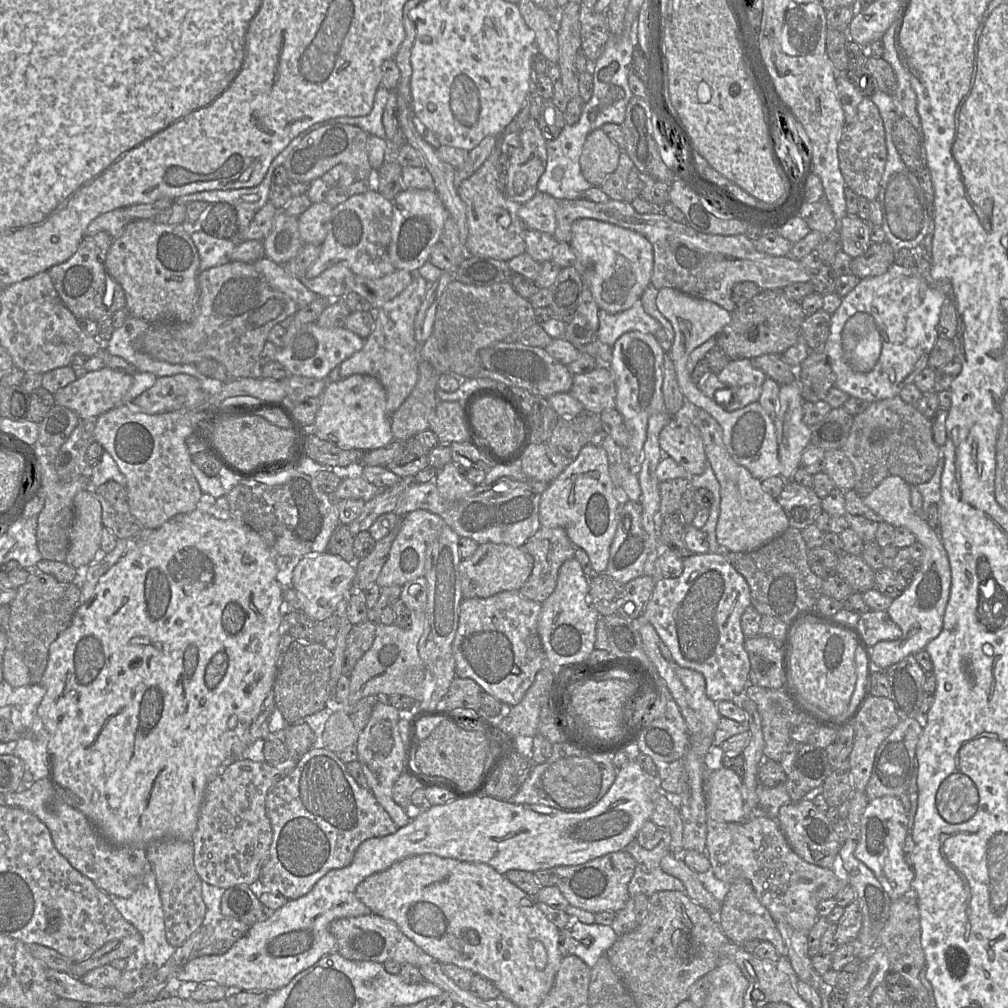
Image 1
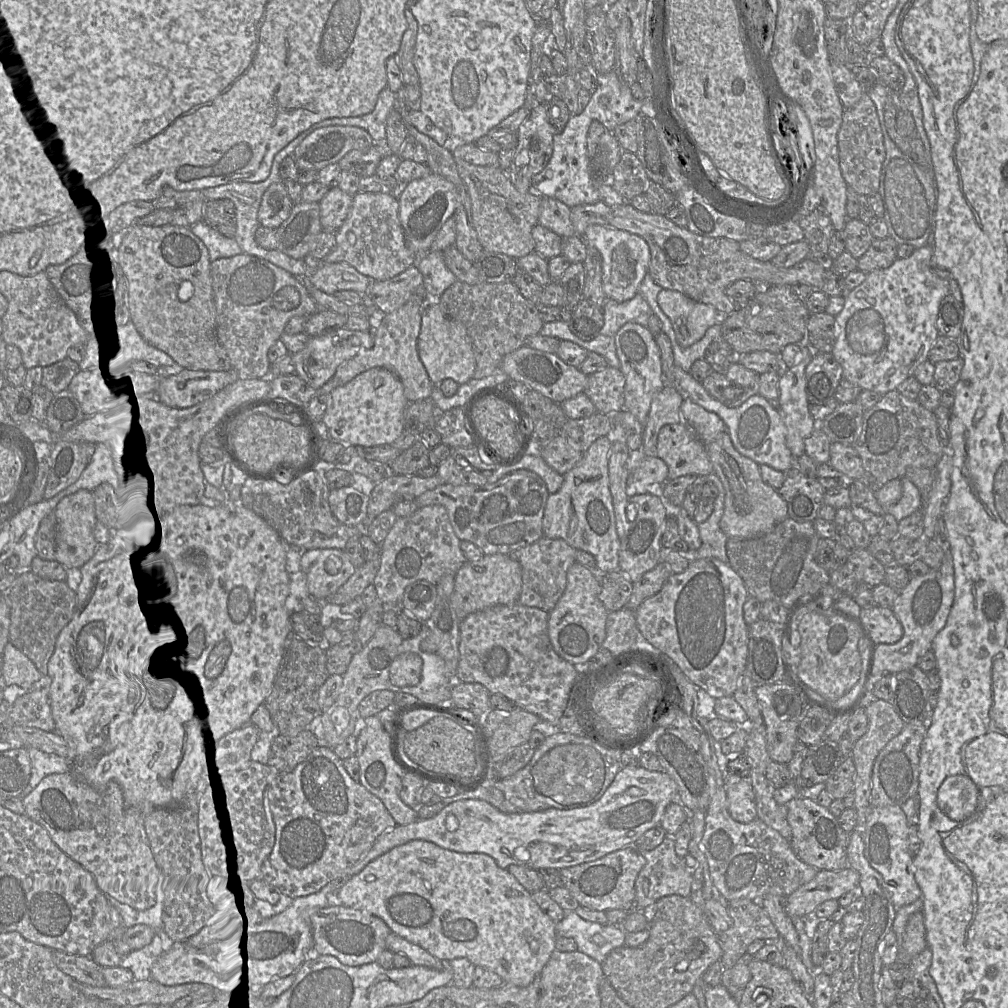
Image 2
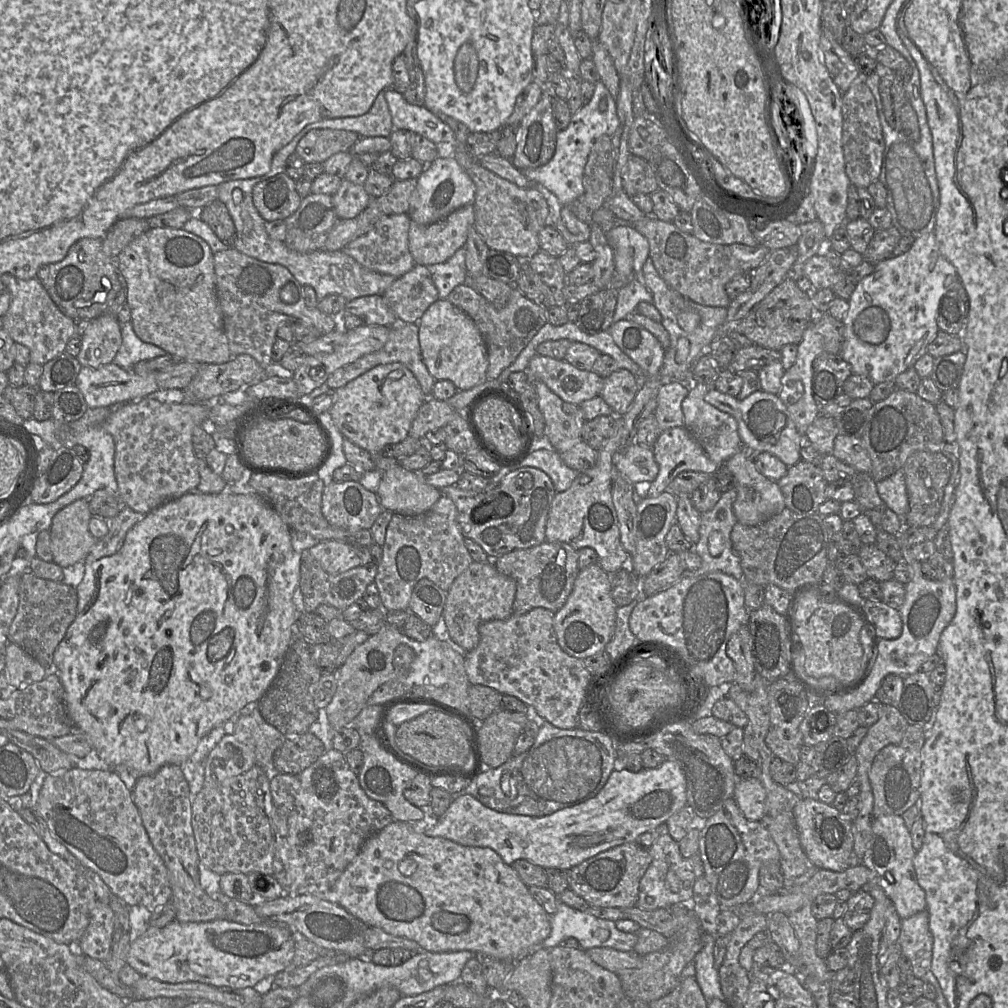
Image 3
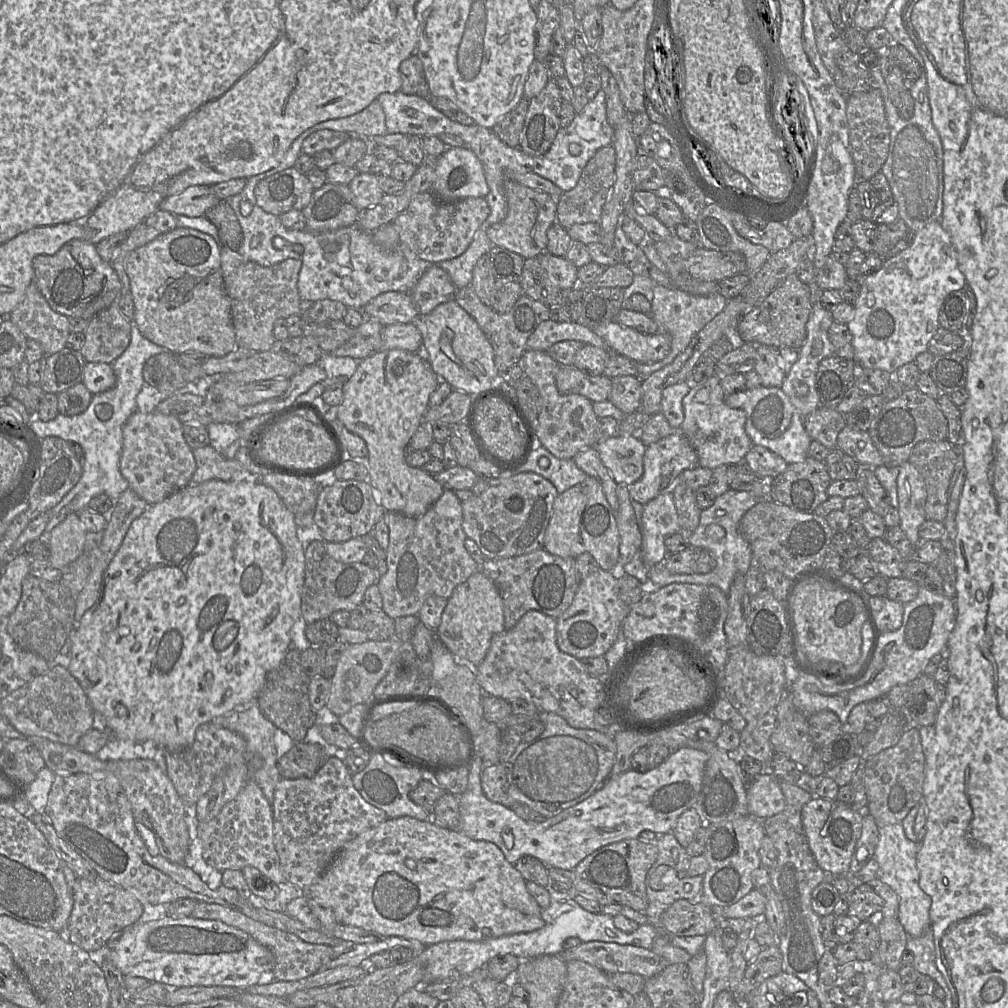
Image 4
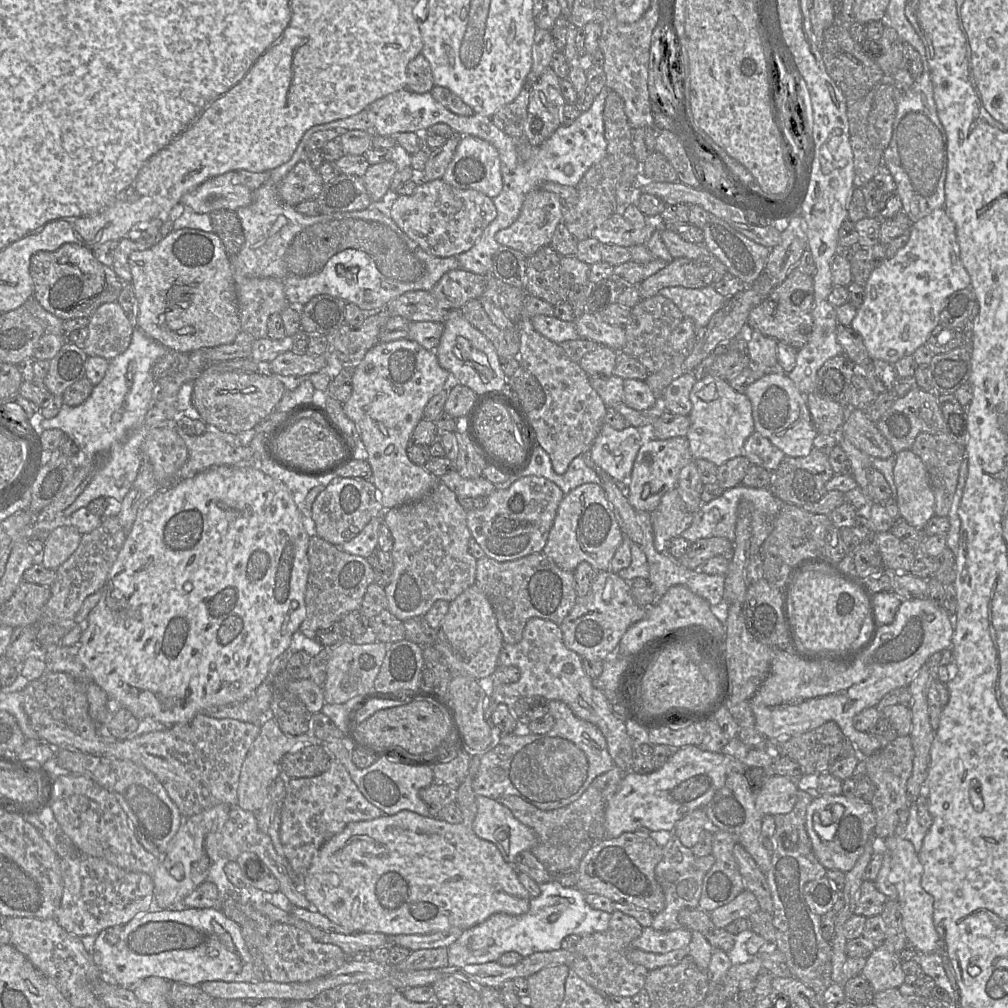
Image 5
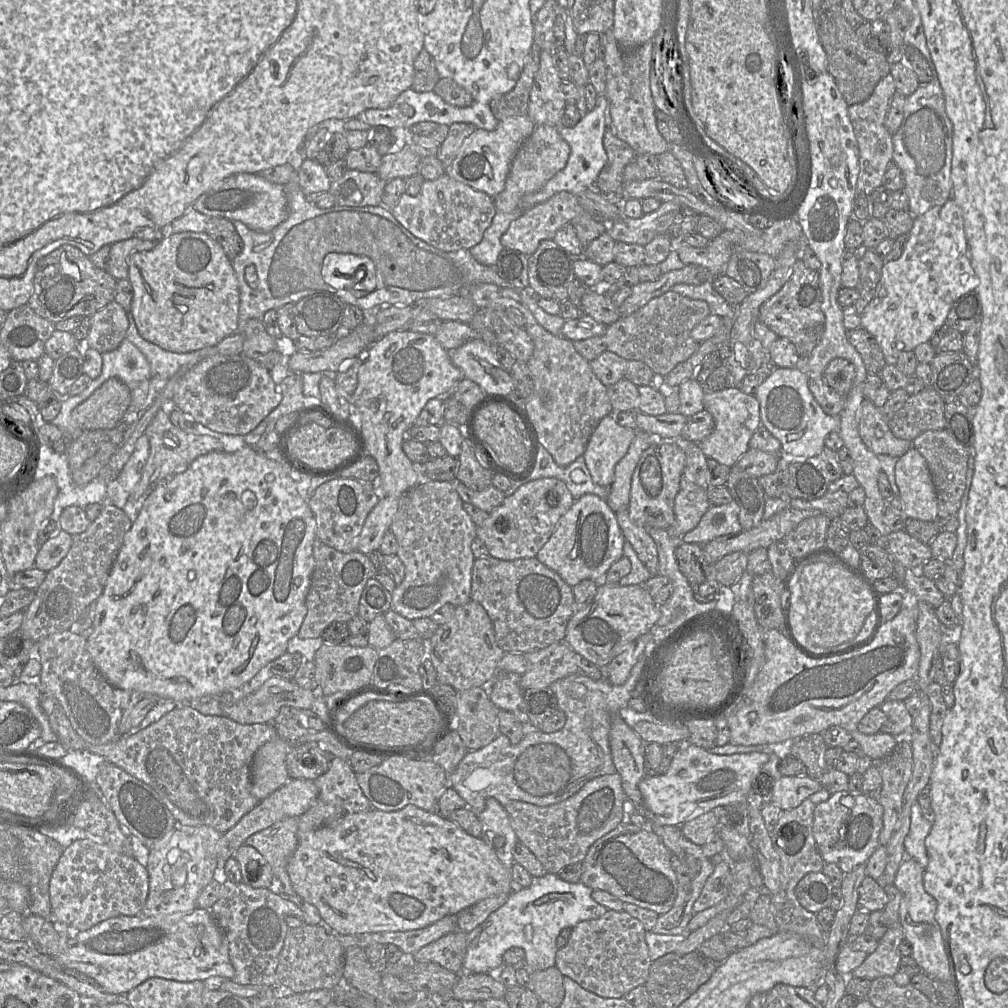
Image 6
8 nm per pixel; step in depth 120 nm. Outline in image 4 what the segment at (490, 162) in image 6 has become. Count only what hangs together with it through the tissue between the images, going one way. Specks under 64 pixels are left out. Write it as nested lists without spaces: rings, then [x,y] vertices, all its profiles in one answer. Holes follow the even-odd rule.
[[[447,147],[439,157],[432,192],[441,201],[485,198],[489,187],[482,163],[473,151],[466,147]]]

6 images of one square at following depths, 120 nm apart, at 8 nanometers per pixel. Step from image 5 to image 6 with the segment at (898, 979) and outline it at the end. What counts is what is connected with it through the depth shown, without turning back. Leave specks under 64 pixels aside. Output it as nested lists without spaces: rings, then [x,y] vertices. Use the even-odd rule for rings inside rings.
[[[900,922],[889,926],[879,940],[877,949],[869,954],[864,962],[852,972],[853,977],[874,980],[879,977],[893,977],[901,961],[899,945],[904,940],[904,931]]]

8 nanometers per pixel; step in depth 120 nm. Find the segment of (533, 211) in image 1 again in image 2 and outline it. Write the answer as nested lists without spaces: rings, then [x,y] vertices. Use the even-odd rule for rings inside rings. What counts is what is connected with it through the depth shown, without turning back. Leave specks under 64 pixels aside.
[[[542,197],[538,224],[550,229],[562,238],[575,236],[570,212],[571,208],[561,201]]]

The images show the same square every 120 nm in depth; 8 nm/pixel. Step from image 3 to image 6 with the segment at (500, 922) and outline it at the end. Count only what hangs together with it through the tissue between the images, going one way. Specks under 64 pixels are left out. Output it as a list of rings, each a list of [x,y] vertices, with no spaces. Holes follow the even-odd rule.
[[[409,804],[398,811],[370,809],[344,816],[335,823],[321,827],[300,839],[298,846],[287,864],[287,872],[294,891],[307,903],[315,906],[323,924],[335,935],[355,935],[377,932],[403,932],[417,930],[431,925],[446,915],[458,914],[479,901],[499,894],[508,894],[514,890],[511,869],[507,869],[498,859],[494,850],[481,838],[469,835],[458,824],[442,818],[433,812],[427,812]]]

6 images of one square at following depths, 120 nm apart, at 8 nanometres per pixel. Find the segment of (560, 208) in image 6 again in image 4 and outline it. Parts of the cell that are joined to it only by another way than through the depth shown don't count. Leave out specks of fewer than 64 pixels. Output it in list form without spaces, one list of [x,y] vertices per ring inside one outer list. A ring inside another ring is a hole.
[[[511,179],[504,180],[503,188],[508,206],[507,216],[488,228],[488,238],[493,246],[515,252],[524,259],[540,256],[546,252],[547,231],[556,222],[557,199]]]

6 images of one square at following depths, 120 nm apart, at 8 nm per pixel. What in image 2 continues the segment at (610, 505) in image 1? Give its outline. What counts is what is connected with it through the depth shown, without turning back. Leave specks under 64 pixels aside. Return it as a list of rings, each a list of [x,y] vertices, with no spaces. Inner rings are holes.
[[[611,436],[594,441],[583,453],[581,460],[563,477],[564,481],[556,493],[549,494],[543,516],[543,536],[563,539],[576,550],[592,554],[596,567],[603,572],[619,569],[620,538],[612,495],[609,487],[608,462]]]

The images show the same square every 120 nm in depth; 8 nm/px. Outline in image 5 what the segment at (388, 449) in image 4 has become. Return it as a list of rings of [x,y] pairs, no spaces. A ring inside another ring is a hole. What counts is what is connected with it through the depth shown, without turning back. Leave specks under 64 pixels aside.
[[[408,338],[374,345],[355,368],[352,378],[352,393],[343,404],[345,414],[354,422],[361,438],[359,456],[368,461],[372,469],[371,483],[380,496],[384,509],[391,509],[403,504],[422,499],[431,492],[440,478],[436,478],[423,466],[414,464],[407,455],[412,444],[411,434],[423,419],[423,412],[428,401],[440,390],[446,389],[451,376],[438,362],[435,351],[429,351]]]

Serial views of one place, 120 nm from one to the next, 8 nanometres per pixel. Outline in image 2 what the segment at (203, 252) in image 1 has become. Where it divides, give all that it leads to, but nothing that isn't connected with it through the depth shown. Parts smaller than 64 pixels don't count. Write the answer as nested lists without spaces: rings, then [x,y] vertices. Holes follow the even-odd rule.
[[[197,222],[190,226],[189,229],[204,243],[208,249],[211,262],[243,253],[234,238],[223,236],[203,222]]]

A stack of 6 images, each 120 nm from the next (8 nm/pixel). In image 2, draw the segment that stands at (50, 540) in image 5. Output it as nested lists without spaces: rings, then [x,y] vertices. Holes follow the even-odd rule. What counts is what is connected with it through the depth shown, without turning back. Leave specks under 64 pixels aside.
[[[81,489],[64,497],[55,507],[56,516],[56,561],[66,569],[81,568],[95,554],[99,545],[94,529],[97,523],[93,492]]]

